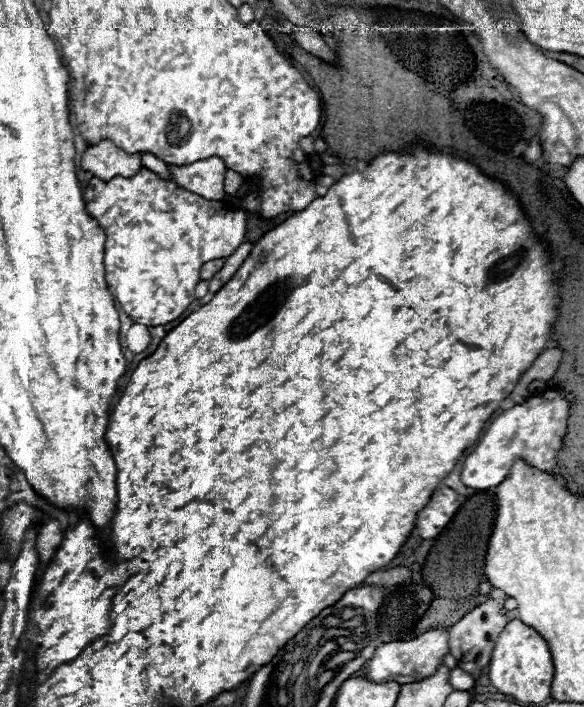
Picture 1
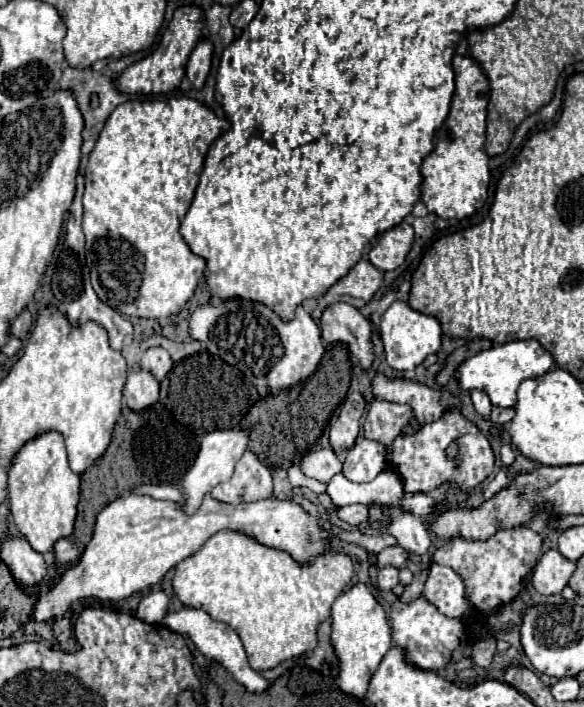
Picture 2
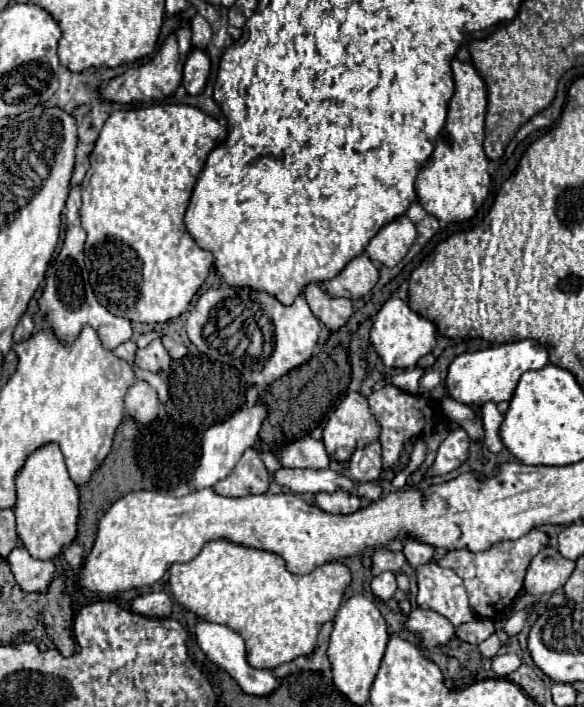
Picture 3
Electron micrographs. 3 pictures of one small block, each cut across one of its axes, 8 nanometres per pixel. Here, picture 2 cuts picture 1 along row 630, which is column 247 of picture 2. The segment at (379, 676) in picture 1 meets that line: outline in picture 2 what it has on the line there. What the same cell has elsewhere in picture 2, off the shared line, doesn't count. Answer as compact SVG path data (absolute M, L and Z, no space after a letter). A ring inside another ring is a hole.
M232 428L232 430L214 430L214 432L204 434L204 438L200 442L200 452L196 456L196 462L188 470L188 474L182 478L182 490L184 490L184 496L186 496L184 510L188 514L198 510L204 494L208 494L216 484L232 478L236 462L240 460L240 456L248 448L248 440L250 440L250 430L246 430L246 428L242 428L242 430L238 430L238 428Z

